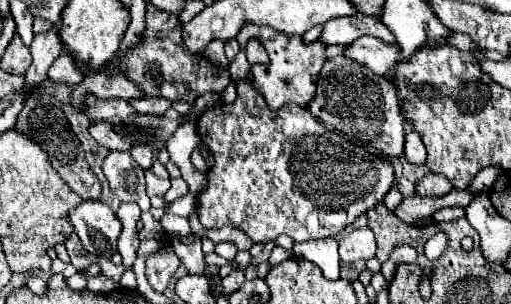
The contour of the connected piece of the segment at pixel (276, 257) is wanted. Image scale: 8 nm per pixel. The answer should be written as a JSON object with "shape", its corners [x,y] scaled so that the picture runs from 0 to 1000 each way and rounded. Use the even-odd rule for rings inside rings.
{"shape":[[[538,809],[534,816],[534,829],[530,829],[530,849],[526,849],[526,868],[550,868],[554,855],[566,855],[566,849],[573,849],[573,829],[569,822],[558,822],[558,816],[550,816],[550,809]]]}

